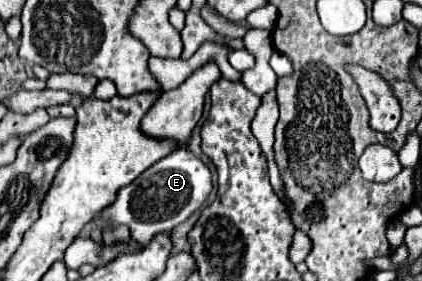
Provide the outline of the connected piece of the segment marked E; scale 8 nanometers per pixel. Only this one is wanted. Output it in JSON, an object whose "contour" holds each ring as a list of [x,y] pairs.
{"contour":[[[174,149],[168,157],[154,163],[128,187],[118,191],[116,201],[98,213],[98,223],[104,227],[108,221],[126,223],[132,231],[132,239],[148,245],[156,233],[172,231],[176,225],[186,221],[212,191],[212,175],[208,167],[188,149]]]}

